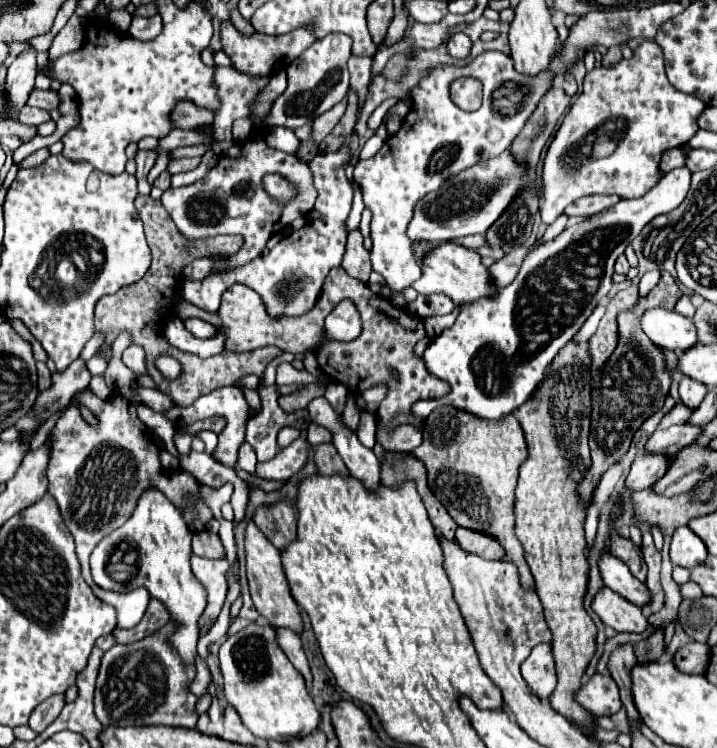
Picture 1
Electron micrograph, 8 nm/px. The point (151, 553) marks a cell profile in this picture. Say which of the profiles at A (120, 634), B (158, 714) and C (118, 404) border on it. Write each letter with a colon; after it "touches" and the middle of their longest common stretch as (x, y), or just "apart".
A: touches (164, 605)
B: touches (174, 645)
C: touches (126, 520)

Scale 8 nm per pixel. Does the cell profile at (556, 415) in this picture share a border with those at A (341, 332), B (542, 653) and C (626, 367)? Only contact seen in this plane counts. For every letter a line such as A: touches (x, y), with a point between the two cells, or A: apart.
A: apart
B: touches (555, 671)
C: touches (588, 444)

